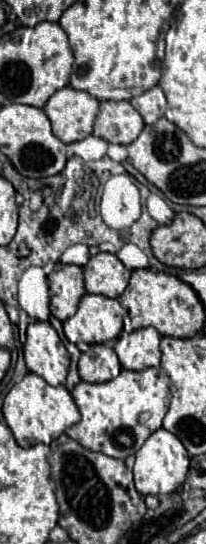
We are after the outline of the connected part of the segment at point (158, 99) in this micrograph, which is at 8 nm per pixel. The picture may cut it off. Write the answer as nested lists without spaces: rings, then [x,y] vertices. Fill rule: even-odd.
[[[159,86],[143,92],[141,96],[135,96],[131,100],[131,104],[143,116],[145,124],[155,124],[155,120],[159,120],[165,114],[165,110],[167,110],[165,94],[163,94],[163,90]]]

